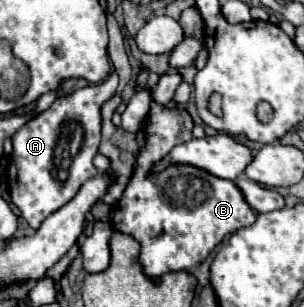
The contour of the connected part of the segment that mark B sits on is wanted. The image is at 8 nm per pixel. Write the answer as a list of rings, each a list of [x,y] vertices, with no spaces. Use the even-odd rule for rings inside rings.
[[[151,100],[143,132],[145,142],[137,156],[137,168],[121,200],[115,204],[113,226],[141,244],[139,262],[145,274],[155,278],[165,272],[199,266],[225,236],[239,228],[253,226],[257,212],[245,202],[245,194],[237,190],[235,182],[217,178],[207,170],[197,170],[197,166],[167,166],[153,174],[153,166],[161,162],[177,142],[187,142],[193,136],[193,118],[185,108],[157,106],[157,102]],[[159,232],[163,232],[163,236],[159,236]]]

